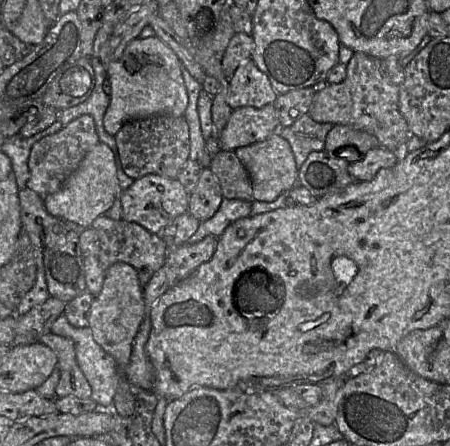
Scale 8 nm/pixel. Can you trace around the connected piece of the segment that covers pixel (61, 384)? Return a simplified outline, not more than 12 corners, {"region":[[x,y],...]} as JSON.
{"region":[[52,332],[38,342],[57,355],[56,398],[90,399],[74,342]]}

